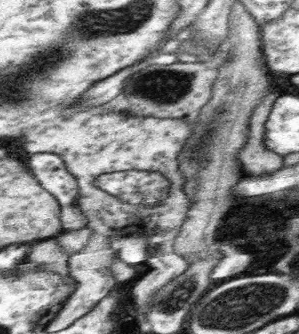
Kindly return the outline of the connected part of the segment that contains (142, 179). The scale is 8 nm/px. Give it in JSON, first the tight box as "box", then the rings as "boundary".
{"box":[95,170,171,206],"boundary":[[[125,170],[100,174],[95,186],[119,198],[122,202],[141,206],[158,206],[170,194],[171,180],[159,172]]]}

